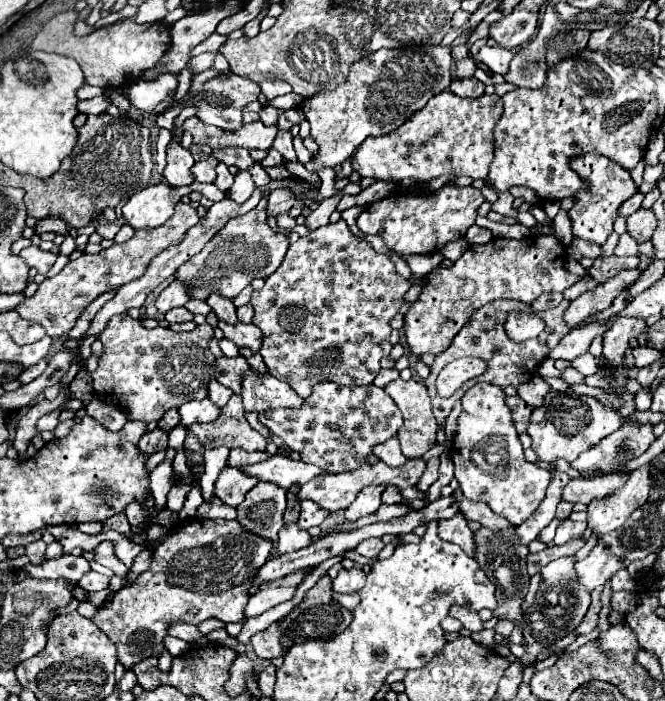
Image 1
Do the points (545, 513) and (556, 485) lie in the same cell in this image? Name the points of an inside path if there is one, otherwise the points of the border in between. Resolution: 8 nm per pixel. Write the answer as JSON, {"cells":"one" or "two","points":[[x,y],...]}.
{"cells":"one","points":[[552,499]]}

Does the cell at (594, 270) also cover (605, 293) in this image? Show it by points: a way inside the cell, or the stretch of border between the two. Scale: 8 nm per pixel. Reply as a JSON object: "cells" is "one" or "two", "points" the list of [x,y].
{"cells":"two","points":[[597,284],[604,283],[605,281],[612,279],[614,276],[619,275],[620,272],[627,271],[627,269],[639,268]]}

